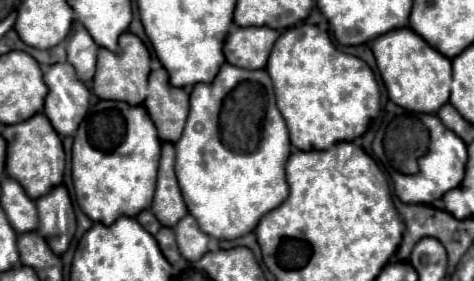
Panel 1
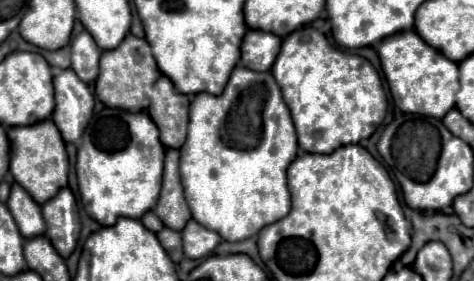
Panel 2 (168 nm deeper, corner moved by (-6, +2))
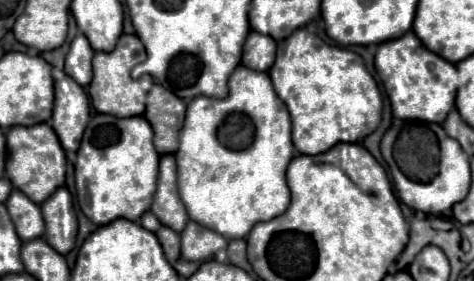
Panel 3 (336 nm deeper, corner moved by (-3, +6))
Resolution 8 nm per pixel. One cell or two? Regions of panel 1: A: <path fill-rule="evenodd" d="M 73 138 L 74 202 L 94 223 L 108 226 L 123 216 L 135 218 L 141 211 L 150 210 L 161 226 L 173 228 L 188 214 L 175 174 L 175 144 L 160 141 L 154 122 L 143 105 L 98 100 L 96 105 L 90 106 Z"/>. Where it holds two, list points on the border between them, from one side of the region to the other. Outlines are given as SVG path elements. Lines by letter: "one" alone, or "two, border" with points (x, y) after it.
A: two, border (162, 142), (156, 183), (149, 209)

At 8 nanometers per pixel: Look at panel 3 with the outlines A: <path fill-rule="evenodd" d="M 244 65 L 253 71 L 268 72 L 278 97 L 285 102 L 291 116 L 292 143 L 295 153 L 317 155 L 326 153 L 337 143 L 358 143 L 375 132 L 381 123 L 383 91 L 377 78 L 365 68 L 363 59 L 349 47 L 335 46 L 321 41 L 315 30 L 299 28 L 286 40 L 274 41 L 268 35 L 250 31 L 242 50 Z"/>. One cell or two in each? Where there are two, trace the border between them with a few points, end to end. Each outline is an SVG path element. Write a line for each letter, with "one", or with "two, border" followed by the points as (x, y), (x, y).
A: two, border (277, 42), (274, 61), (268, 71)

